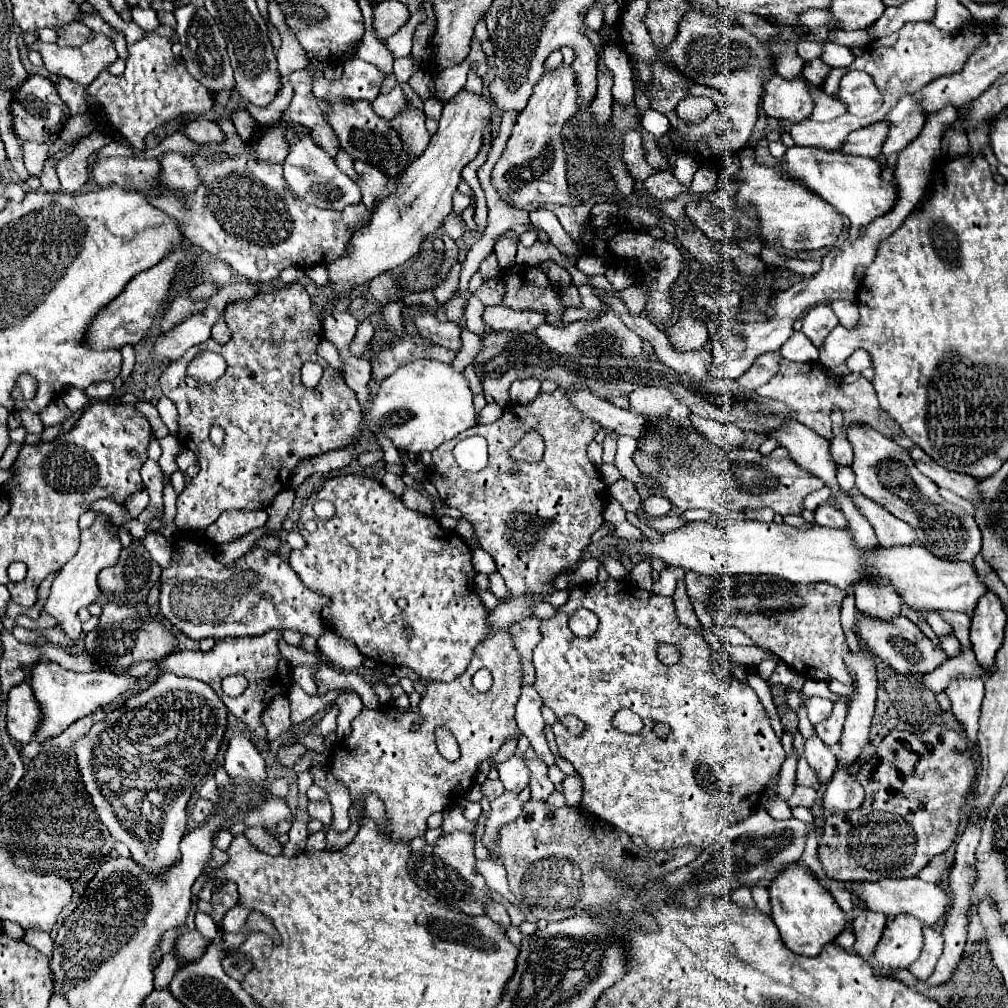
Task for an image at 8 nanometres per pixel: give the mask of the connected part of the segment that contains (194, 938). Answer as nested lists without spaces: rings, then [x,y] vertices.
[[[198,930],[184,932],[182,936],[178,936],[178,940],[174,944],[174,956],[176,956],[178,964],[184,966],[184,964],[200,960],[206,952],[206,946],[208,946],[208,940]]]

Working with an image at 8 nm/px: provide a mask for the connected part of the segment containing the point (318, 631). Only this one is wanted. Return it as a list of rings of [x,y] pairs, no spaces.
[[[194,536],[178,540],[176,546],[182,554],[172,556],[172,566],[162,570],[160,578],[160,612],[192,640],[260,636],[270,630],[292,630],[314,638],[326,634],[320,612],[328,598],[306,588],[290,564],[274,552],[252,548],[236,562],[220,564],[214,552],[204,550]]]

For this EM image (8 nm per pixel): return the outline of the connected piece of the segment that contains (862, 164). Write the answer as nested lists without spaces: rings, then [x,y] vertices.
[[[792,146],[786,150],[786,164],[780,164],[780,172],[792,180],[806,184],[828,204],[832,204],[850,222],[850,230],[870,224],[874,218],[884,216],[896,204],[896,184],[882,180],[882,166],[874,158],[842,156],[842,152],[820,152],[818,148]]]

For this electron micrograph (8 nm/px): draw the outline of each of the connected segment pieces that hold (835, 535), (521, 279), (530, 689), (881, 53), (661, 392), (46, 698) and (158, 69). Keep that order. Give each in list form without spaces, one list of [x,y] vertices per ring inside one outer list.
[[[731,512],[724,518],[715,520],[720,526],[713,526],[707,521],[694,521],[686,524],[684,528],[676,532],[662,534],[658,542],[654,540],[644,540],[644,542],[622,542],[616,546],[618,552],[628,554],[640,554],[644,558],[648,556],[658,556],[670,566],[682,566],[684,570],[692,570],[704,576],[724,576],[724,574],[768,574],[768,576],[778,576],[786,578],[792,584],[814,584],[814,582],[824,582],[832,584],[844,592],[850,592],[854,584],[862,578],[872,580],[878,586],[892,586],[896,594],[900,596],[902,604],[910,606],[912,610],[920,612],[930,612],[930,610],[956,610],[956,612],[966,612],[968,616],[974,612],[978,598],[988,590],[984,582],[980,582],[974,566],[970,564],[954,564],[948,560],[940,560],[926,552],[920,544],[914,546],[892,546],[892,548],[882,548],[876,546],[874,550],[862,550],[854,544],[852,534],[848,530],[836,530],[836,528],[824,528],[824,526],[814,526],[808,530],[792,528],[788,524],[776,524],[776,522],[748,522],[748,520],[738,520],[731,518]]]
[[[510,268],[506,276],[504,304],[514,310],[556,312],[564,310],[564,302],[558,296],[554,284],[540,268]]]
[[[522,686],[522,696],[516,704],[516,726],[518,730],[530,740],[532,748],[536,748],[536,754],[540,760],[544,760],[548,766],[556,764],[556,756],[550,752],[546,736],[544,736],[544,720],[540,716],[542,698],[538,696],[534,686]]]
[[[910,22],[904,24],[898,32],[898,42],[890,48],[874,48],[874,52],[866,52],[854,62],[860,62],[860,70],[866,70],[872,78],[876,88],[884,96],[884,104],[876,116],[870,118],[870,122],[878,120],[884,122],[890,108],[906,96],[912,94],[932,80],[948,74],[956,74],[964,68],[968,58],[974,54],[974,50],[984,42],[984,38],[992,32],[998,30],[996,22],[968,22],[966,26],[954,30],[954,32],[944,32],[938,30],[932,22]]]
[[[638,388],[628,396],[634,412],[650,416],[650,418],[666,418],[678,424],[688,422],[688,408],[680,404],[672,392],[666,392],[666,388]]]
[[[38,662],[34,664],[30,672],[30,686],[34,692],[36,702],[40,704],[42,718],[36,730],[36,740],[46,742],[58,734],[62,734],[72,722],[76,722],[82,716],[88,716],[90,712],[104,708],[106,704],[114,702],[122,692],[132,688],[138,678],[128,676],[116,676],[110,672],[90,672],[90,674],[78,674],[72,670],[62,668],[56,662]]]
[[[160,26],[154,32],[148,32],[146,38],[142,38],[136,44],[128,46],[130,58],[126,62],[126,72],[116,78],[104,70],[88,88],[82,88],[70,80],[58,80],[56,88],[62,100],[66,102],[70,114],[86,112],[86,96],[92,96],[98,100],[98,106],[94,106],[94,112],[108,116],[108,122],[112,128],[120,130],[126,140],[140,151],[145,150],[144,140],[148,132],[152,132],[156,126],[166,124],[182,114],[202,116],[212,110],[214,98],[208,88],[202,88],[198,80],[194,80],[180,58],[172,54],[172,42],[170,36],[174,30],[170,26]]]

